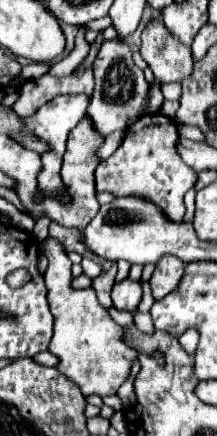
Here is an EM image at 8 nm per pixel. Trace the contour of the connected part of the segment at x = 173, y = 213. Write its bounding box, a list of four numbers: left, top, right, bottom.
[96,114,196,222]

